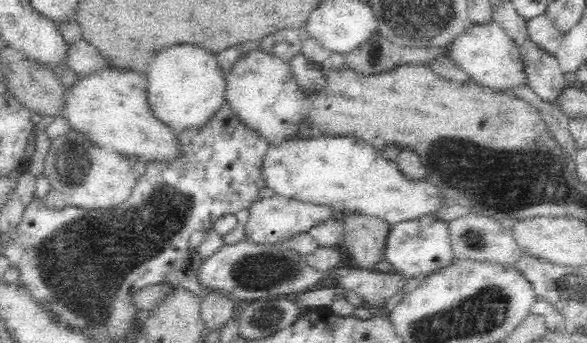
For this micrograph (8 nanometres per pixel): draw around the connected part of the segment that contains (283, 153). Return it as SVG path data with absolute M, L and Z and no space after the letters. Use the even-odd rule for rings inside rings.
M346 135L286 137L281 141L271 142L262 155L259 173L263 186L270 188L274 195L314 204L327 204L344 214L372 215L392 224L433 213L442 199L447 200L439 194L435 186L430 186L424 180L410 182L404 178L396 163L384 159L379 149Z

